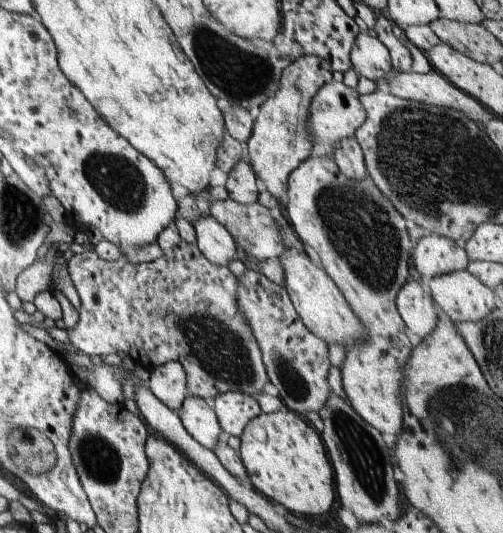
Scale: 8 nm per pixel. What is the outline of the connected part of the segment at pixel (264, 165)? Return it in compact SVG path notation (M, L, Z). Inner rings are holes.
M306 55L294 59L281 74L280 89L262 103L247 140L253 171L264 180L268 192L284 205L287 205L288 175L310 157L313 147L311 134L307 131L311 102L321 86L333 81L332 72L330 61L318 56Z

